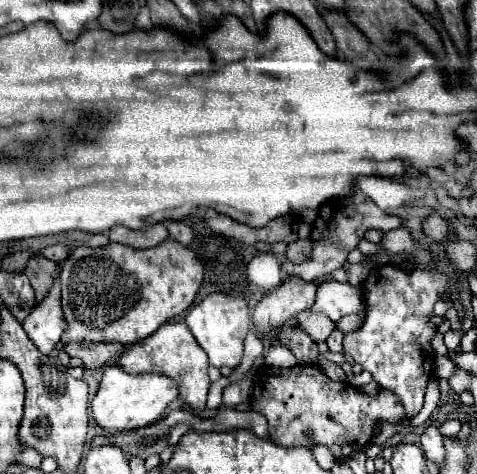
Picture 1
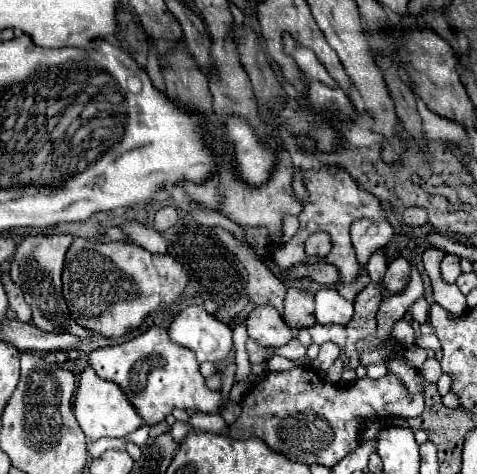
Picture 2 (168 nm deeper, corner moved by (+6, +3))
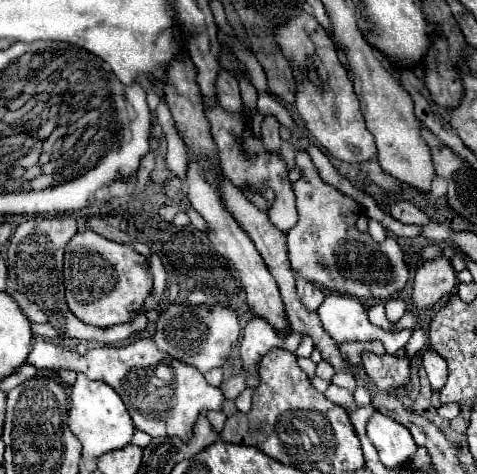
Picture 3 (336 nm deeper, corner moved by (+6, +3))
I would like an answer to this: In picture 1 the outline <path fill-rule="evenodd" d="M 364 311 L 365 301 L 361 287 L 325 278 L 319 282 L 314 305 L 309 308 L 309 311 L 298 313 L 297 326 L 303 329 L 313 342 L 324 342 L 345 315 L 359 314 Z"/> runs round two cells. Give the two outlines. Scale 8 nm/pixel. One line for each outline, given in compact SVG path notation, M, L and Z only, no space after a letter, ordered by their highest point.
M325 278L319 282L314 305L309 311L314 314L324 314L334 323L339 323L345 315L365 311L363 289Z
M310 311L299 312L297 326L312 338L313 342L324 342L330 336L337 323L324 314L314 314Z

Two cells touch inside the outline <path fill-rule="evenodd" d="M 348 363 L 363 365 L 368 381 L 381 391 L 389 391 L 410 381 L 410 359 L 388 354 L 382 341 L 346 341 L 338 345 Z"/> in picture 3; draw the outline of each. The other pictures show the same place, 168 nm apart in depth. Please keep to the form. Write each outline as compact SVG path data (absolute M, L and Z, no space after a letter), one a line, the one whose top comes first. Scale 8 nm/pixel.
M346 341L338 345L341 353L345 354L348 363L353 366L362 365L363 353L383 355L387 353L382 341Z
M363 353L362 365L366 369L368 381L381 391L389 391L397 386L403 386L410 381L410 359L397 357L388 353L375 355Z

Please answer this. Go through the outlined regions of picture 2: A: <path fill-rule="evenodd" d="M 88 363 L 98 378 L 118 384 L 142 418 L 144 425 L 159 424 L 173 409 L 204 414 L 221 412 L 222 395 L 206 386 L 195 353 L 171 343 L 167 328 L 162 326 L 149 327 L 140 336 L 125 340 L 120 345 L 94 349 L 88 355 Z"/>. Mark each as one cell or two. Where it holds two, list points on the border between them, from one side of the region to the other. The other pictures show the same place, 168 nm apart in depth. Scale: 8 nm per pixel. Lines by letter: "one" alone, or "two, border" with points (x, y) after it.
A: one

